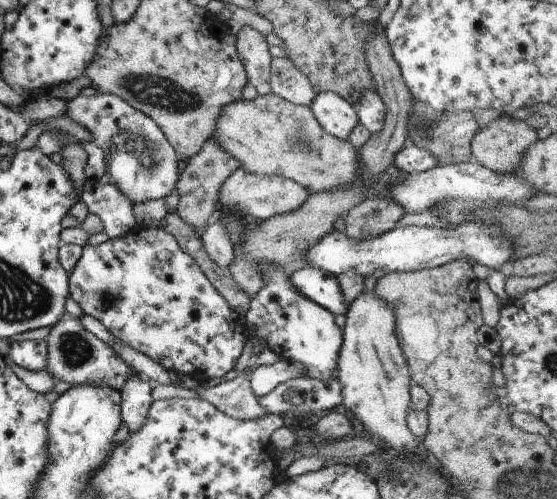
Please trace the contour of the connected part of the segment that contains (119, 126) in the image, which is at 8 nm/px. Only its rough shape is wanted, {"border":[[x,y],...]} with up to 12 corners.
{"border":[[78,94],[71,120],[132,205],[175,192],[183,159],[121,98]]}

